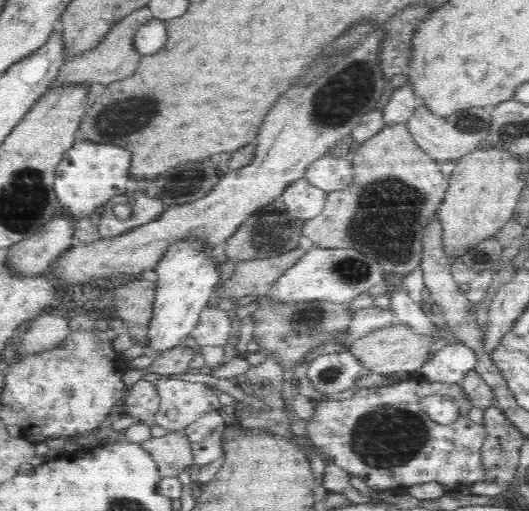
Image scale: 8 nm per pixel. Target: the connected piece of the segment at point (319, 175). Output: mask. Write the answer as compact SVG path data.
M329 153L315 159L304 177L311 185L331 193L331 191L341 191L353 181L352 161L343 158L335 158Z

